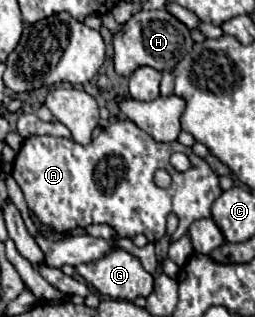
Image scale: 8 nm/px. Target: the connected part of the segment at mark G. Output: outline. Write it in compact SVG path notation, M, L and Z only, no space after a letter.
M113 249L107 257L87 263L87 265L75 265L75 271L89 283L93 285L101 295L109 295L113 299L125 299L133 301L137 297L149 297L153 291L153 275L149 275L141 261L133 255L129 255L123 249Z

